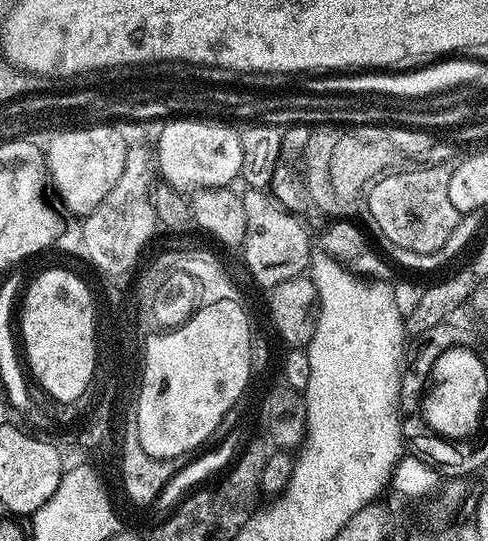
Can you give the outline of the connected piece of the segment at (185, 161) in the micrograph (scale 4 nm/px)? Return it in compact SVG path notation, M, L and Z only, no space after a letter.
M171 118L159 132L157 151L160 177L183 187L234 185L241 176L241 138L227 122L210 124L207 118Z

